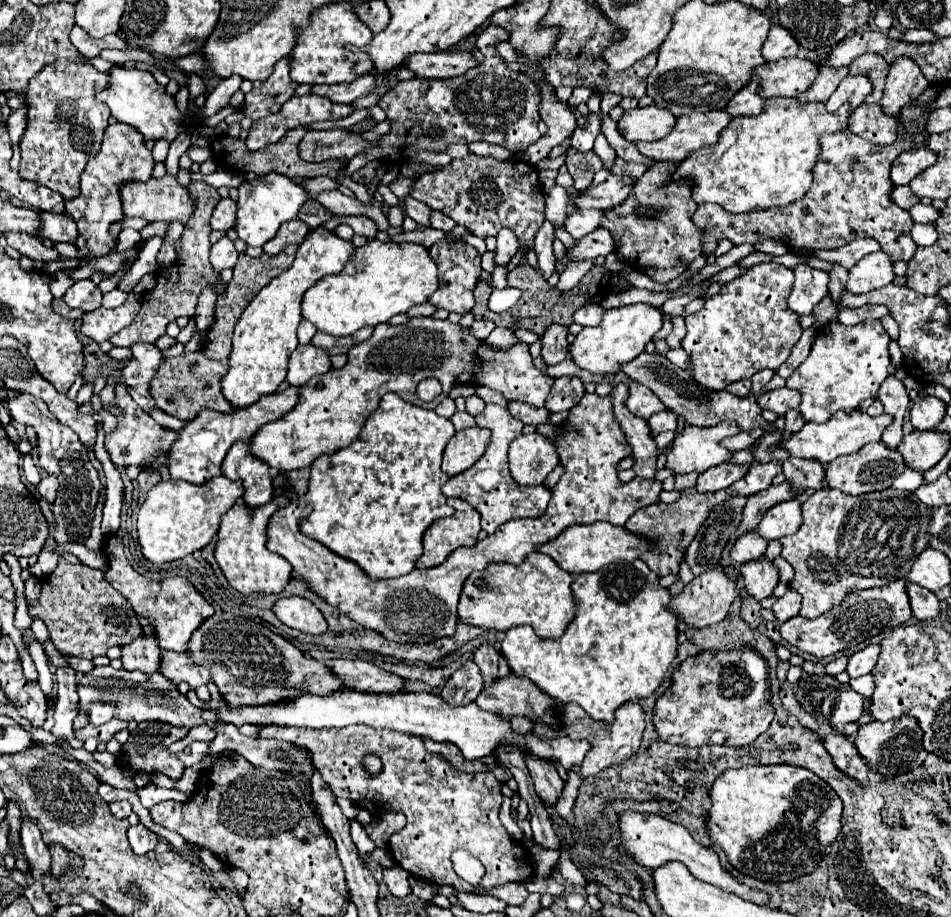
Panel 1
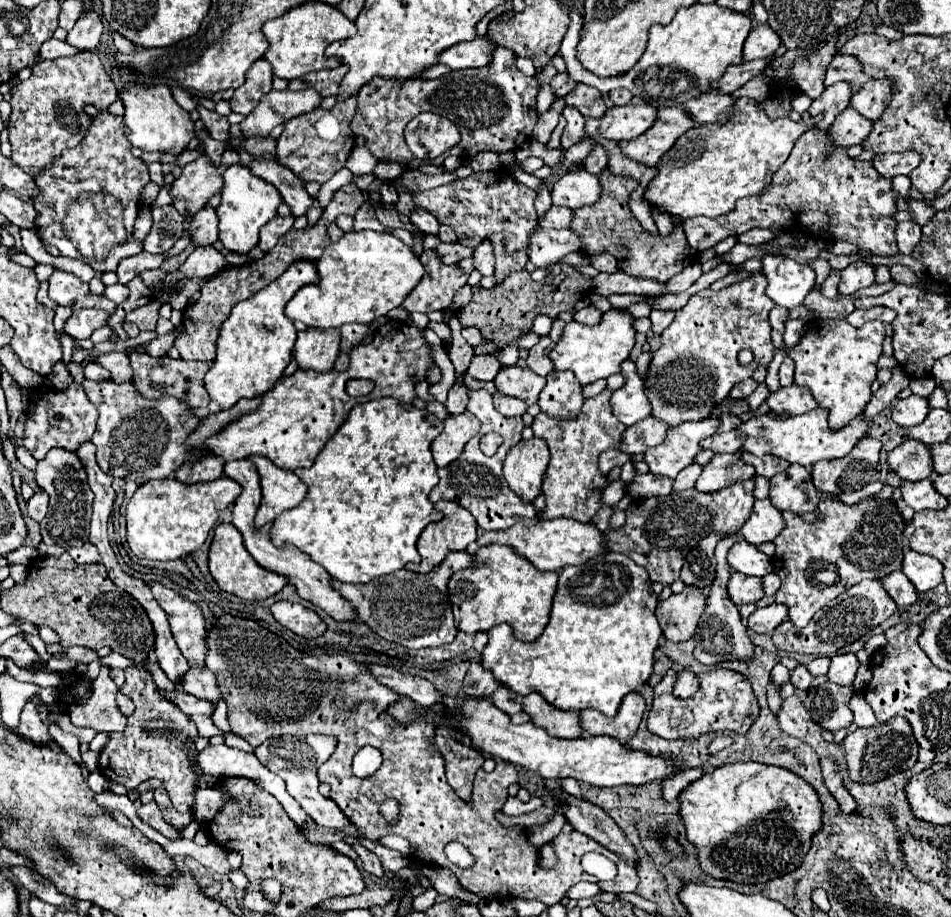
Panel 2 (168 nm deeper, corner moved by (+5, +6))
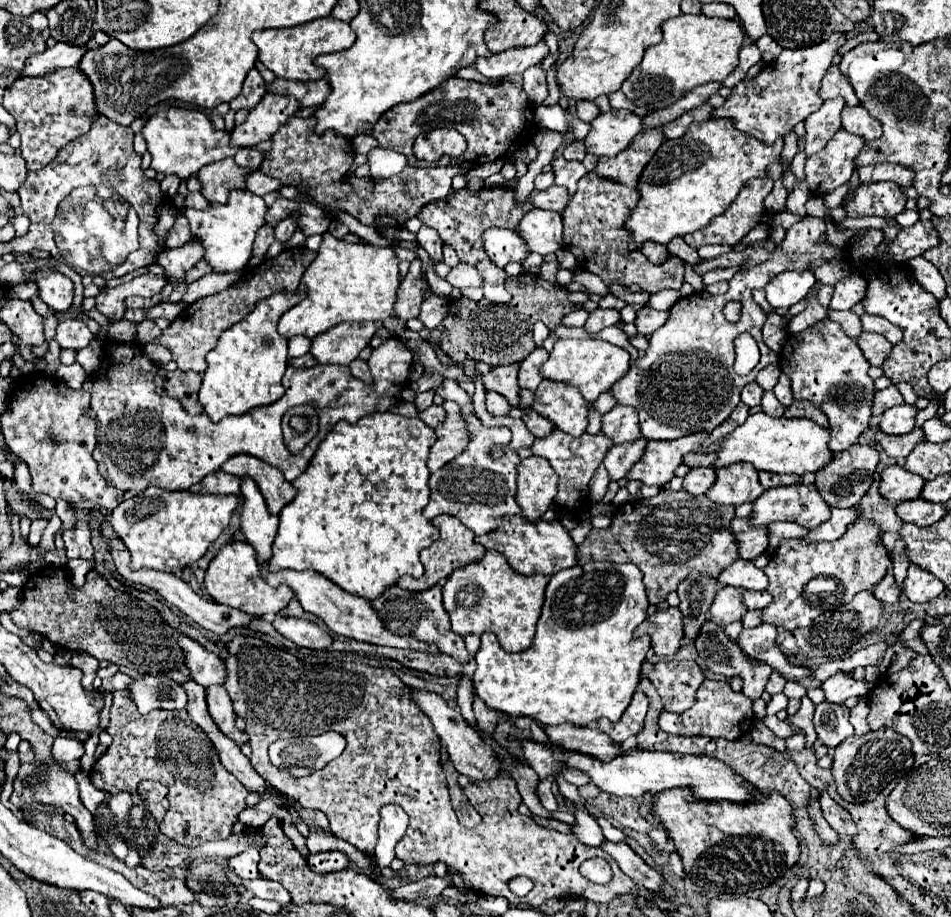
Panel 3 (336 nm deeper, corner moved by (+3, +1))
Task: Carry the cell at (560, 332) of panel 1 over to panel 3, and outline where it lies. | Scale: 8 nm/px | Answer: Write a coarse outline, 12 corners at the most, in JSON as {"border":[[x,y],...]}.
{"border":[[535,349],[519,365],[519,387],[537,389],[545,349]]}

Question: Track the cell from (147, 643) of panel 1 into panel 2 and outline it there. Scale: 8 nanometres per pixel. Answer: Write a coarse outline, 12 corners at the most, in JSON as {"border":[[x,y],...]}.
{"border":[[127,668],[121,692],[135,712],[111,734],[97,768],[129,790],[163,782],[191,812],[197,726],[157,692],[147,670]]}

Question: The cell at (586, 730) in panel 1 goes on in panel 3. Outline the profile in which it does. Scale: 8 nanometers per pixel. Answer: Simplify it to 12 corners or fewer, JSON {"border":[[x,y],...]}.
{"border":[[635,691],[617,723],[597,721],[615,743],[637,735],[647,715],[647,697]]}

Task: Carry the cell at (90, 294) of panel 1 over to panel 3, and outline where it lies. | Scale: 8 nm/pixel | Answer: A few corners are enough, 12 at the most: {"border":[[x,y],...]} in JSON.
{"border":[[53,269],[35,273],[41,299],[53,311],[69,309],[73,283]]}

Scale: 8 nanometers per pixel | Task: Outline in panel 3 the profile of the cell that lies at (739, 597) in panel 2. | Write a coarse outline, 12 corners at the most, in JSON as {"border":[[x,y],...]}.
{"border":[[743,587],[719,589],[709,619],[721,625],[743,619]]}

